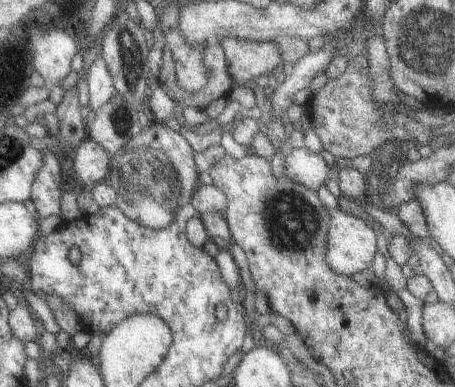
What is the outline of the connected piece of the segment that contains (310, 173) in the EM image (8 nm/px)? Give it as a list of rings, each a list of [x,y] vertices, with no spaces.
[[[293,148],[286,156],[285,174],[308,189],[317,191],[329,177],[328,165],[321,153],[306,148]]]

